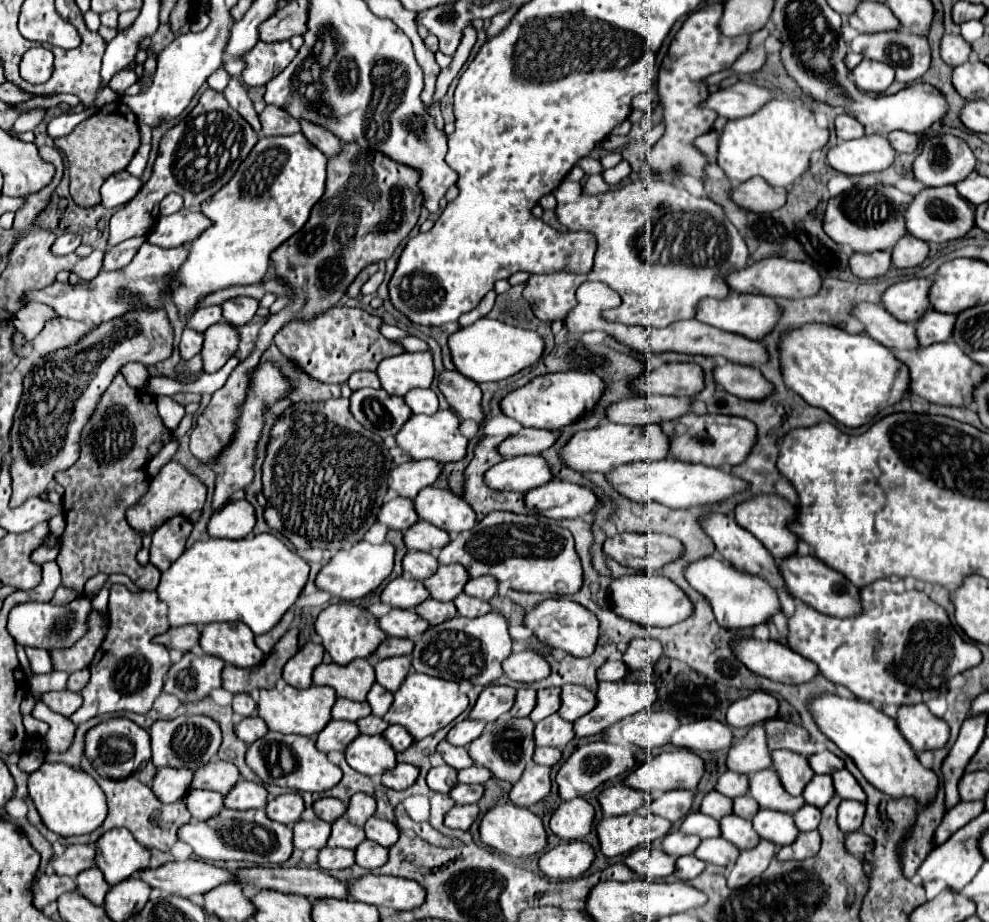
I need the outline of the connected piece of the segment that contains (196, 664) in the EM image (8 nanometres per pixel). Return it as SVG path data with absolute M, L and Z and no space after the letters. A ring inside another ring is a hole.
M187 652L171 666L165 692L175 694L181 702L195 702L207 696L213 688L221 686L221 670L225 662L209 654Z

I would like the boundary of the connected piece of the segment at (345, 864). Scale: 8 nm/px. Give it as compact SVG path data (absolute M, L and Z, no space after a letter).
M321 848L319 856L317 856L317 864L321 870L341 870L341 868L349 868L351 864L355 864L355 854L353 850L345 850L345 848Z

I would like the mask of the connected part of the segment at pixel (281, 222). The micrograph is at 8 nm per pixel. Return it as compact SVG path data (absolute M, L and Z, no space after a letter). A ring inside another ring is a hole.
M301 134L257 140L235 176L201 204L203 214L215 224L191 242L187 262L173 276L173 302L181 318L195 308L199 298L219 288L263 280L271 252L303 228L311 208L323 196L325 166L327 156Z

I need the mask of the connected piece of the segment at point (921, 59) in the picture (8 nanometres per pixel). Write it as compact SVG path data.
M891 30L891 32L877 32L877 34L859 34L849 44L849 48L853 52L863 54L865 58L871 58L871 60L889 58L889 64L897 72L897 80L903 82L903 84L911 84L911 82L919 80L929 70L929 64L931 64L931 50L929 50L927 38L911 34L911 32L905 32L905 30Z

